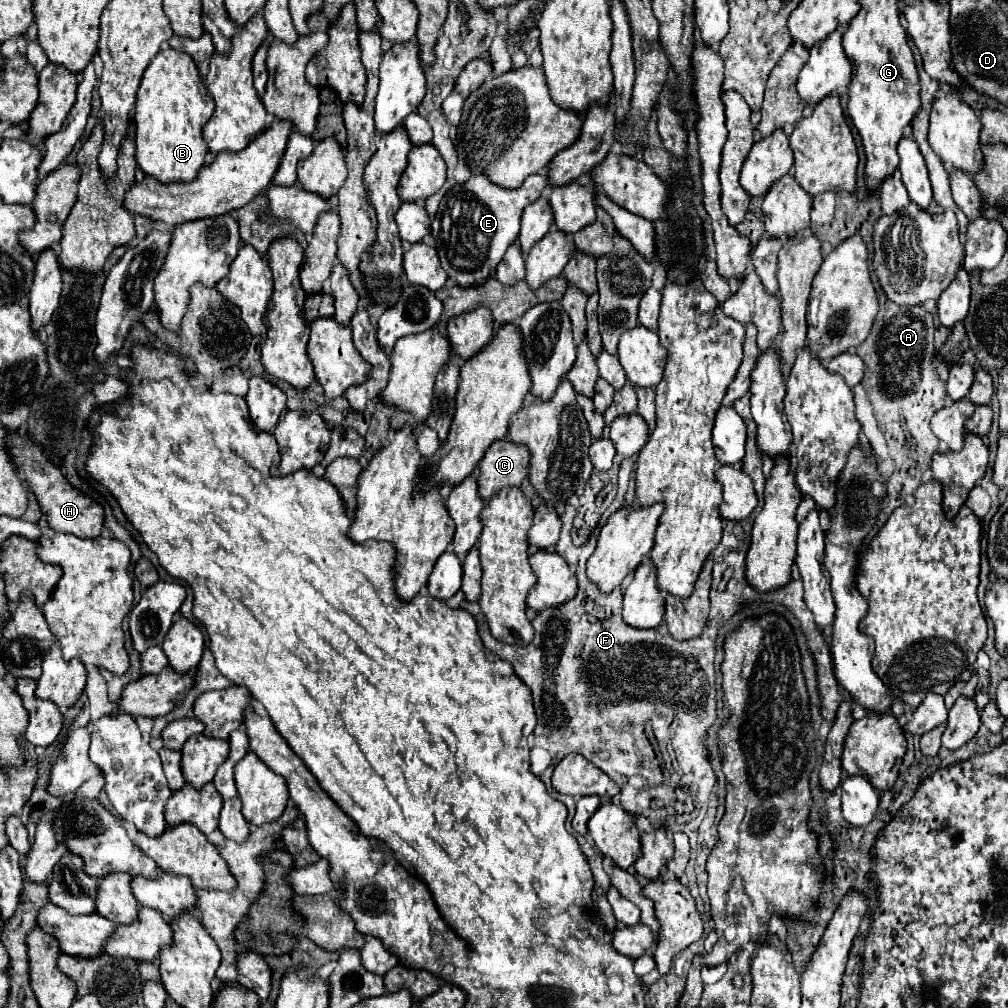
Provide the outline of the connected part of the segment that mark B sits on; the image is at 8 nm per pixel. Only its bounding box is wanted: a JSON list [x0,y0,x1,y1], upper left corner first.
[134,48,214,184]

